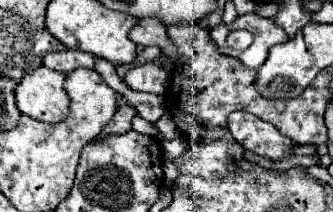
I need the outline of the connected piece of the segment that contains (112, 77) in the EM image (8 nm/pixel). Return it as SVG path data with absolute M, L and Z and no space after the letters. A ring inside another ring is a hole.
M96 58L96 66L94 66L94 70L102 76L102 80L110 86L110 88L114 88L118 94L126 94L128 92L128 88L126 88L126 84L120 80L120 76L116 74L116 68L114 68L114 64L110 64L108 60L100 60L100 58Z

